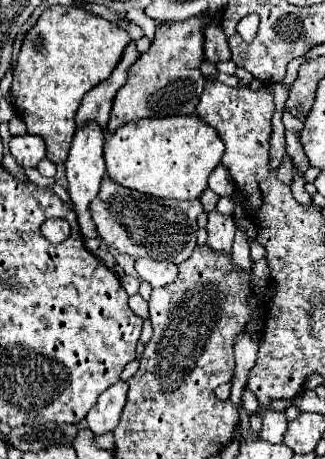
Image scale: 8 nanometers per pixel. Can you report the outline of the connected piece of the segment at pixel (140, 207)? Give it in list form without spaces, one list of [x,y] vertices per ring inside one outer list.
[[[104,177],[100,193],[90,205],[92,219],[96,223],[100,239],[120,253],[128,253],[134,259],[152,257],[158,261],[170,261],[174,265],[190,257],[196,247],[198,225],[196,217],[202,213],[202,203],[194,201],[172,201],[148,197],[130,189],[116,185],[112,179]]]

